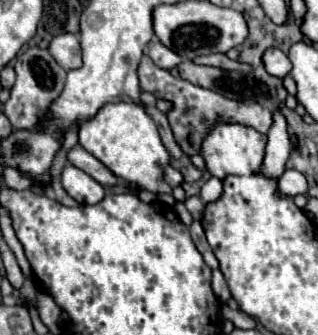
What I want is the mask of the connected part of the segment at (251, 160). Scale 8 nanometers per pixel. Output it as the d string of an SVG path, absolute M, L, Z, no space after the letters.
M214 120L212 126L208 126L208 134L204 136L200 144L200 154L208 164L210 176L218 180L226 180L228 176L250 176L260 172L260 164L264 160L264 150L266 150L266 136L260 134L258 130L252 130L242 124L234 122L224 122L224 120Z

